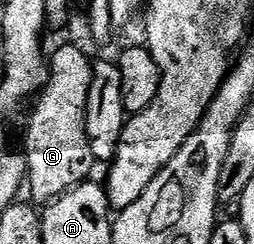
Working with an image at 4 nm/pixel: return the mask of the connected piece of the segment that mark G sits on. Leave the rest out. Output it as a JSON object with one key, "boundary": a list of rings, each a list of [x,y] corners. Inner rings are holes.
{"boundary":[[[60,46],[53,54],[51,51],[48,81],[28,122],[26,186],[29,191],[32,189],[37,203],[55,202],[91,175],[88,173],[94,167],[94,159],[90,152],[90,140],[86,136],[86,104],[90,96],[92,64],[93,59],[87,58],[76,46]]]}

